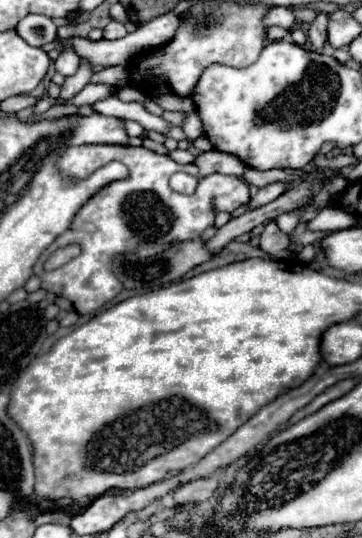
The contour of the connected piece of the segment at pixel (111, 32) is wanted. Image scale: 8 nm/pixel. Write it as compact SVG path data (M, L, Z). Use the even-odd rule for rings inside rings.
M110 21L106 27L104 27L104 39L120 39L120 37L124 37L128 31L126 31L126 27L122 25L122 23L118 23L118 21Z

